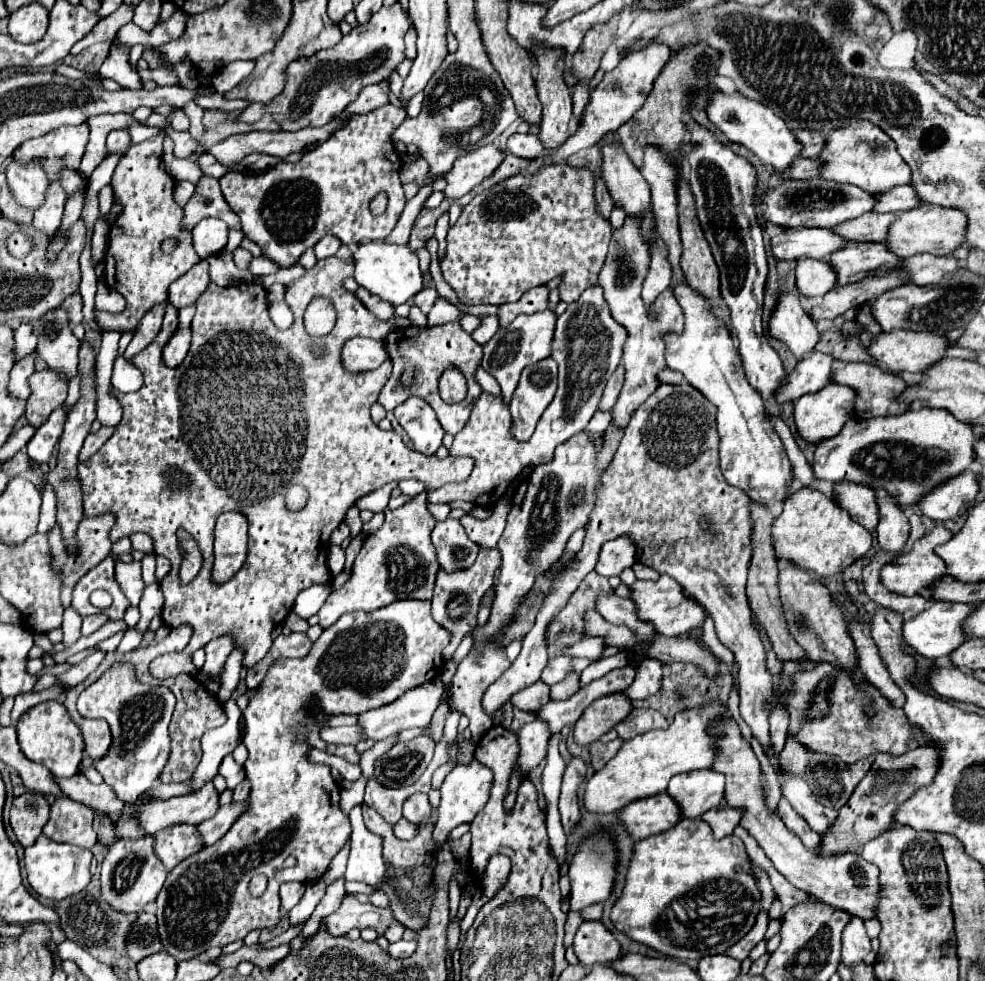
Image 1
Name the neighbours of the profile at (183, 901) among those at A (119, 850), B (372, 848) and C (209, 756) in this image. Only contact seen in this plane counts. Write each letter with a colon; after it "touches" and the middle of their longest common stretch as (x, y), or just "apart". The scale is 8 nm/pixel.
A: touches (162, 885)
B: touches (350, 825)
C: touches (243, 727)

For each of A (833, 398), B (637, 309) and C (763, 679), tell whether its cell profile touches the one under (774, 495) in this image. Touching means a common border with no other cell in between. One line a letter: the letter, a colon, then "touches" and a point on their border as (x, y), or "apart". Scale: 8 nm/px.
A: apart
B: touches (672, 330)
C: touches (719, 441)

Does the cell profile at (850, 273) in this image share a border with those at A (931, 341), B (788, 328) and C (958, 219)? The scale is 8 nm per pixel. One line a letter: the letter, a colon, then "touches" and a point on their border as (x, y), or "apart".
A: apart
B: apart
C: touches (891, 251)

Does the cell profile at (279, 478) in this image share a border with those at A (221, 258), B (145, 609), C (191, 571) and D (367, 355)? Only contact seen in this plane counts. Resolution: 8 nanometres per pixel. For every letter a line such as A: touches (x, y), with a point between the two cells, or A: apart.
A: touches (231, 284)
B: touches (164, 599)
C: touches (181, 559)
D: touches (363, 371)

